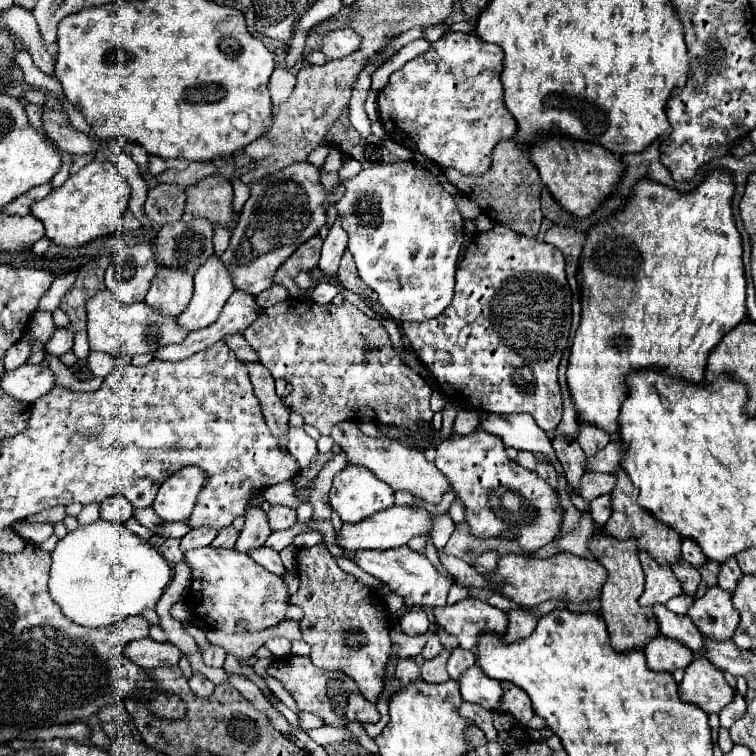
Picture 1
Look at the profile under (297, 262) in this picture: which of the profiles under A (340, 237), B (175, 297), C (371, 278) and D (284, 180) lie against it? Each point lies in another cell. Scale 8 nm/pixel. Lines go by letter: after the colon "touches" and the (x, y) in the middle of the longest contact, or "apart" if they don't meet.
A: touches (320, 253)
B: apart
C: apart
D: touches (290, 255)

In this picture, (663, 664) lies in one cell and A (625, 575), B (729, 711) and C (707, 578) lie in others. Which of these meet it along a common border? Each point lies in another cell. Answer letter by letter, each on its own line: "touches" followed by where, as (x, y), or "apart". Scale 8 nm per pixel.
A: touches (650, 639)
B: apart
C: apart

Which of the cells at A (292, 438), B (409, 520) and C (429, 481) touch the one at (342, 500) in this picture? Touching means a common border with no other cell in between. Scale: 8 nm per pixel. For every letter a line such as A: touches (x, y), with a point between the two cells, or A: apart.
A: apart
B: touches (370, 516)
C: touches (374, 474)

